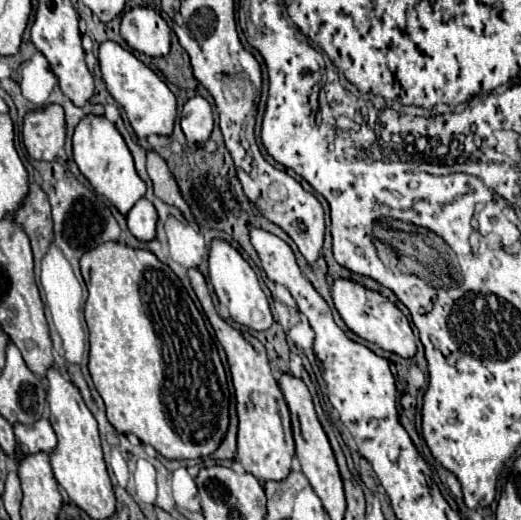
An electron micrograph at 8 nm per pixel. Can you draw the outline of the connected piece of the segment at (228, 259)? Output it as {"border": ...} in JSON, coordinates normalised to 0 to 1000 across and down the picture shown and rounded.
{"border":[[[413,458],[401,473],[401,538],[424,588],[440,592],[440,608],[486,635],[512,635],[524,623],[516,581],[497,550],[497,538],[474,500],[428,458]]]}

